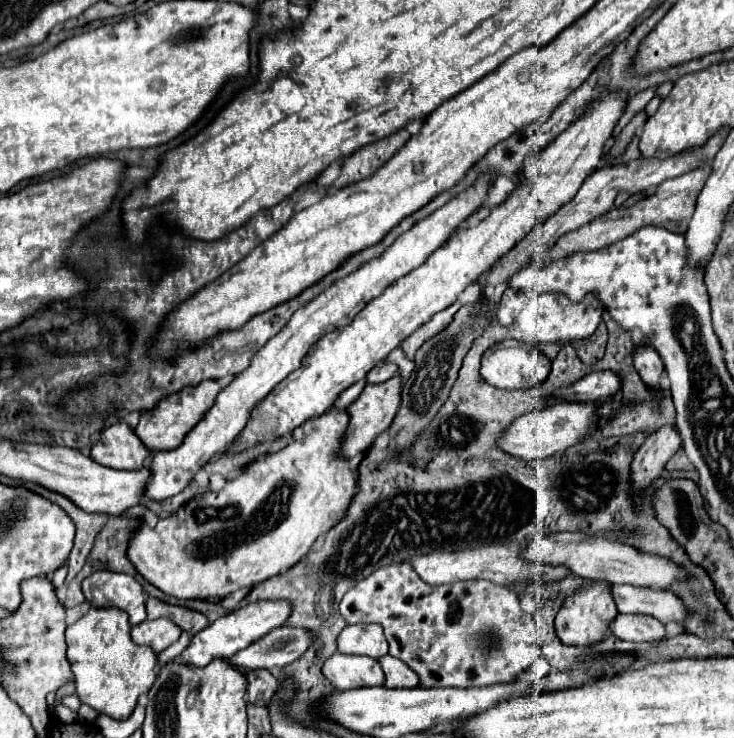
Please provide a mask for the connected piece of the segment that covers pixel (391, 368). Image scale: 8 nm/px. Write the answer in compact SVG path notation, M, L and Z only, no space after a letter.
M383 362L381 366L375 366L369 374L367 374L367 382L369 384L381 384L381 382L387 382L389 378L393 378L397 372L397 366L391 364L391 362Z

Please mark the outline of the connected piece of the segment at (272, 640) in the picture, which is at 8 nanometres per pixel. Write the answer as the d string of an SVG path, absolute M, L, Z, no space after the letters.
M281 626L271 630L271 634L259 638L245 650L231 656L231 664L245 670L255 668L283 668L297 658L301 658L315 638L307 634L307 630L299 630L293 626Z

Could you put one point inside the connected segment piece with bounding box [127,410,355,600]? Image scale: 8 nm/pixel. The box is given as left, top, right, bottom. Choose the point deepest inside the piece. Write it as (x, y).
(264, 521)

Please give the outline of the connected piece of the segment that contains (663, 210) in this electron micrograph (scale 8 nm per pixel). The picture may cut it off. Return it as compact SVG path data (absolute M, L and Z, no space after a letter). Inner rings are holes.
M709 164L699 166L699 168L687 172L687 174L679 176L679 178L665 180L663 184L657 186L657 192L653 196L645 196L639 202L635 202L633 206L611 208L601 218L595 218L591 224L581 226L579 230L559 238L559 242L551 250L547 250L537 262L557 260L557 258L563 258L563 256L579 252L579 250L599 250L601 246L607 246L607 244L611 244L611 242L615 242L619 238L625 238L627 234L633 234L635 230L639 230L643 226L649 226L649 224L667 228L667 230L677 232L677 234L685 234L687 226L689 226L689 220L691 220L691 214L695 212L695 202L697 202L699 190L703 190L703 182L707 182L709 172L711 172Z

